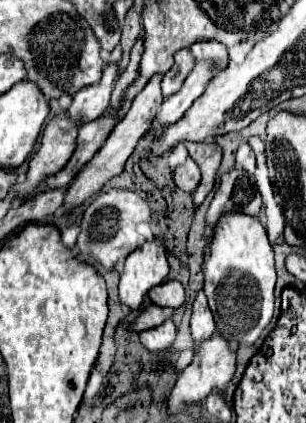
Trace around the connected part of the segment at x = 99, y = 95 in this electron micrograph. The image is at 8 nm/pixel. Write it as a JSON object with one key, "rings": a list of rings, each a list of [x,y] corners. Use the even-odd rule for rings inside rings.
{"rings":[[[116,62],[106,64],[98,84],[78,90],[72,106],[68,108],[68,114],[82,122],[92,122],[94,118],[98,118],[98,114],[102,114],[110,104],[112,86],[114,86],[118,74],[120,74],[120,70],[118,70]]]}

